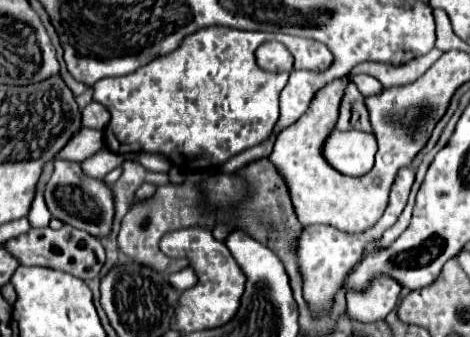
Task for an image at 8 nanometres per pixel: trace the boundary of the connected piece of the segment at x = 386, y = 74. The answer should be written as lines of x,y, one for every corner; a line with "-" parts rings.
432,49
428,55
416,57
416,59
408,61
406,65
382,65
382,63
376,63
376,61
366,61
366,63
356,65
350,75
366,73
366,75
376,77
382,83
382,87
396,87
396,85
404,85
404,83
416,81
426,69
430,69
430,65
440,55
442,53
438,49

